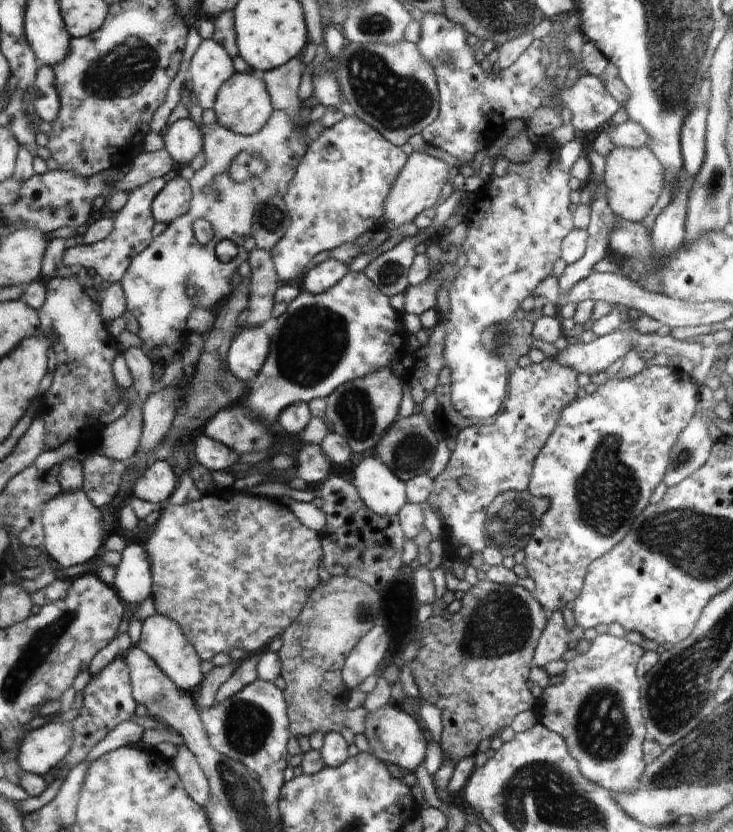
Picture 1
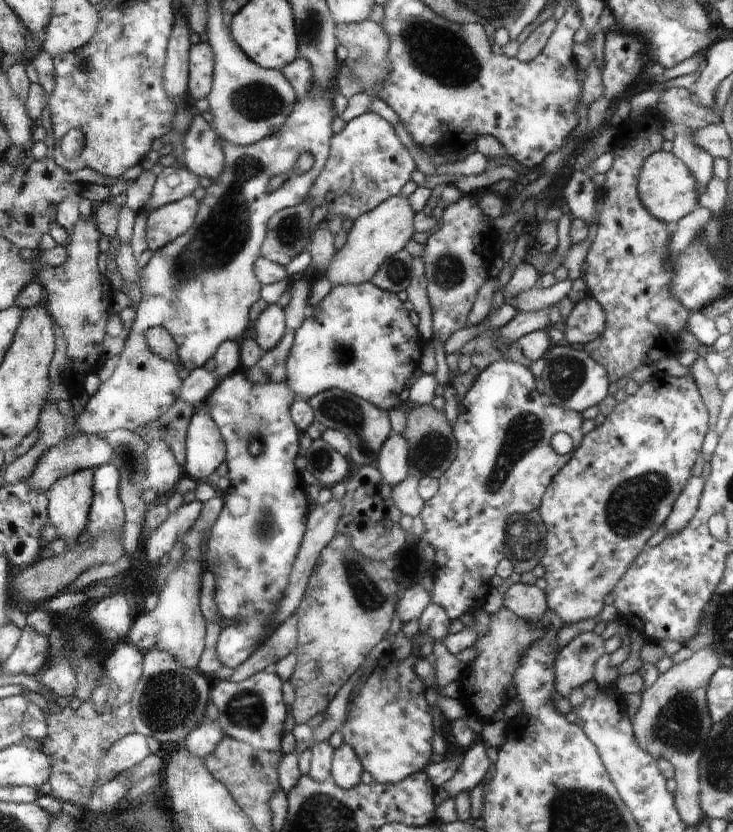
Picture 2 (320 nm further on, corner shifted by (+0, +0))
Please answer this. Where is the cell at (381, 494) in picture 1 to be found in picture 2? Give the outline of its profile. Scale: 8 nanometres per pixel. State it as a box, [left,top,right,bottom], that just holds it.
[374,434,409,488]

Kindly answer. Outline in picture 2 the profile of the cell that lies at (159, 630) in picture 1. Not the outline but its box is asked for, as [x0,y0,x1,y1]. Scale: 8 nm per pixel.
[126,497,225,669]

